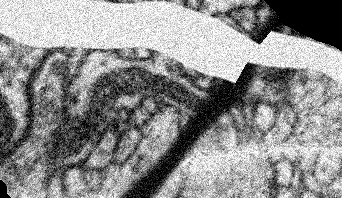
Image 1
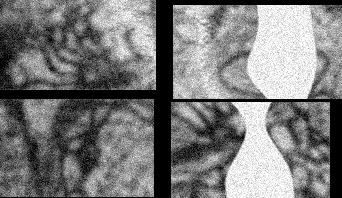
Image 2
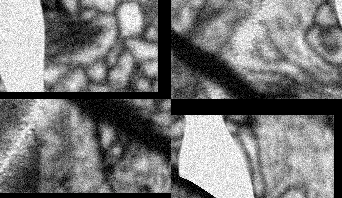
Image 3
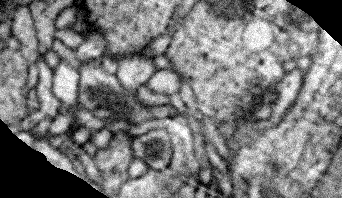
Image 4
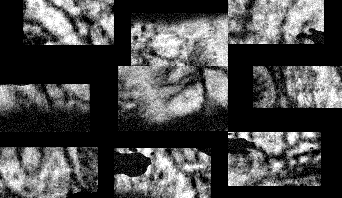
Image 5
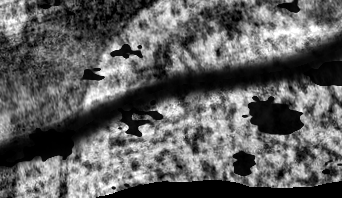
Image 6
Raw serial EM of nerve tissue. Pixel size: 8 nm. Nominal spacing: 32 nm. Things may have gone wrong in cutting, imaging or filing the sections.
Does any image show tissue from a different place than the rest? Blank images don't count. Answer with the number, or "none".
6

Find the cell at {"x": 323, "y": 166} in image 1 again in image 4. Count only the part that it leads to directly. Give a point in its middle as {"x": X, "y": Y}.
{"x": 22, "y": 26}

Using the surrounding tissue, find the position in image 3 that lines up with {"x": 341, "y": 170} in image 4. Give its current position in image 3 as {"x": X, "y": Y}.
{"x": 13, "y": 109}

